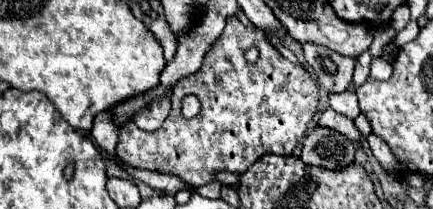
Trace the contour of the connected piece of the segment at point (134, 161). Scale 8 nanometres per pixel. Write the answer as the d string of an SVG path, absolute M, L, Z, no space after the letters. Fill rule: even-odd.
M232 16L226 20L220 38L206 52L202 68L176 84L172 110L162 128L146 132L134 120L128 120L120 126L116 156L132 168L176 174L200 188L216 180L218 172L244 174L264 154L292 156L318 112L318 102L320 94L314 78L302 66L286 60L264 38L262 30L246 28ZM250 48L260 52L254 64L244 58ZM188 94L194 94L202 104L200 114L194 118L184 118L180 110Z

